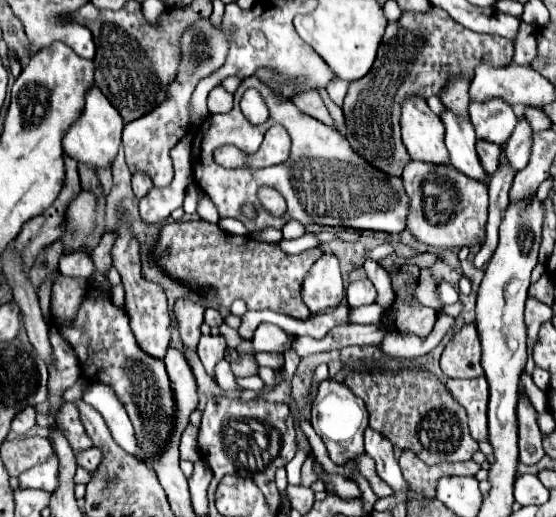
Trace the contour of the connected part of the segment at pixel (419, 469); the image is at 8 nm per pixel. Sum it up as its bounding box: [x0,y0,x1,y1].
[399,450,481,498]

